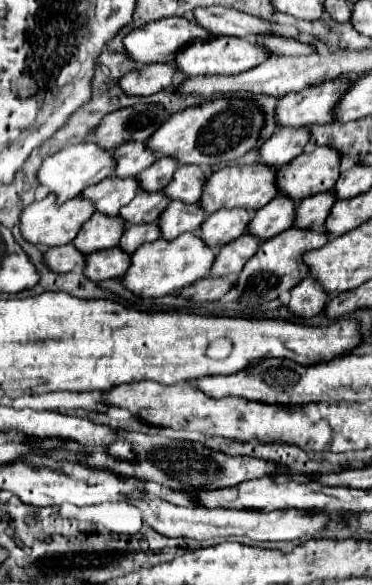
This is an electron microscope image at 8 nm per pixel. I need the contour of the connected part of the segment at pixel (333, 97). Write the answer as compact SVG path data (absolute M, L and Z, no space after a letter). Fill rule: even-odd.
M333 78L319 86L305 88L303 92L291 92L277 104L277 122L281 126L305 126L335 122L335 104L351 88L353 80Z

